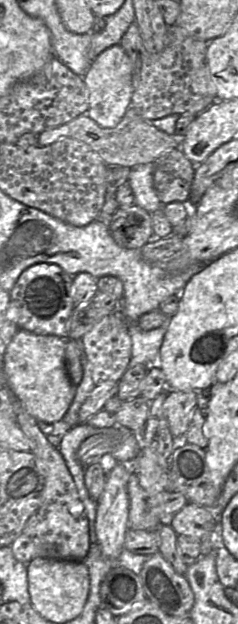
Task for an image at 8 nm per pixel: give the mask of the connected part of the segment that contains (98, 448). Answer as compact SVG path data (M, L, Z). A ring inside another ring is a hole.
M122 425L108 427L113 431L96 434L83 441L77 452L77 459L82 467L100 462L101 458L115 450L125 439L135 434Z

